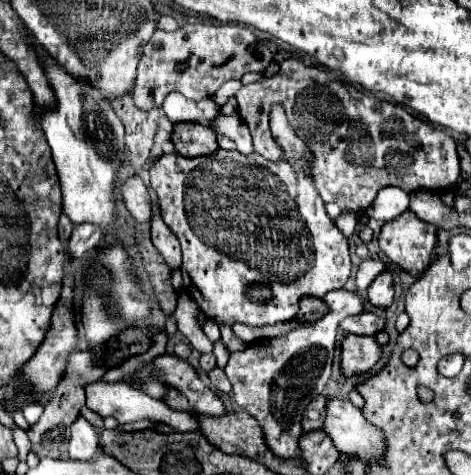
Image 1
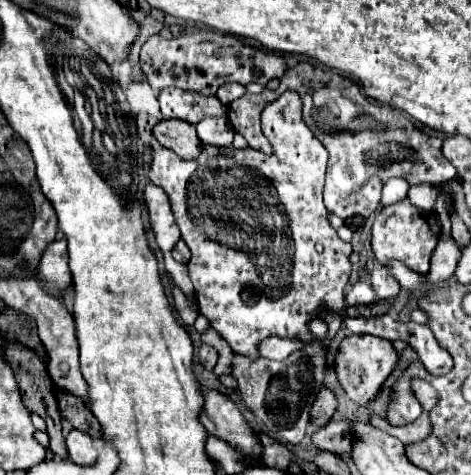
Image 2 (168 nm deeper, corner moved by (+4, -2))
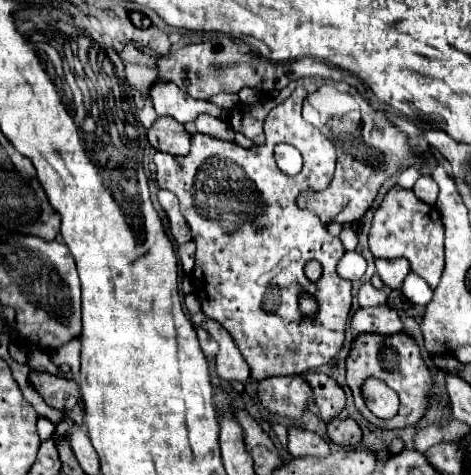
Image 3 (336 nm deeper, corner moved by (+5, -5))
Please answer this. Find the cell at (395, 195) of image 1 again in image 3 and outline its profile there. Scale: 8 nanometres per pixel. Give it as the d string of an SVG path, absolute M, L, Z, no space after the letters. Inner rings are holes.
M409 168L407 172L401 172L401 176L399 176L399 180L397 180L397 186L401 186L401 188L407 188L407 190L411 190L417 178L419 178L419 172L415 172L413 168Z

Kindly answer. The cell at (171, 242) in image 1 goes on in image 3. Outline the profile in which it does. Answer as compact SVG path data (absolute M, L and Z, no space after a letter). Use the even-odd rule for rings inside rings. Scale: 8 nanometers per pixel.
M195 242L181 244L177 248L177 256L179 256L179 262L181 262L183 270L189 274L193 270L193 260L195 260Z

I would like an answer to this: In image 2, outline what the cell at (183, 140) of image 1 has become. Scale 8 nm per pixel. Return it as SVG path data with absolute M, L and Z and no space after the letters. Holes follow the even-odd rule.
M160 121L152 133L160 145L172 149L180 159L196 159L200 155L202 143L196 137L196 129L186 121Z

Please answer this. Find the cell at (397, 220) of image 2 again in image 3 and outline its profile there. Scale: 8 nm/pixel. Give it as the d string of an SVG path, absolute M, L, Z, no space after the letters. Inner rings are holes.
M391 188L373 216L369 230L369 250L375 258L409 260L411 270L419 274L431 288L435 288L443 272L443 222L439 210L421 202L411 190Z

